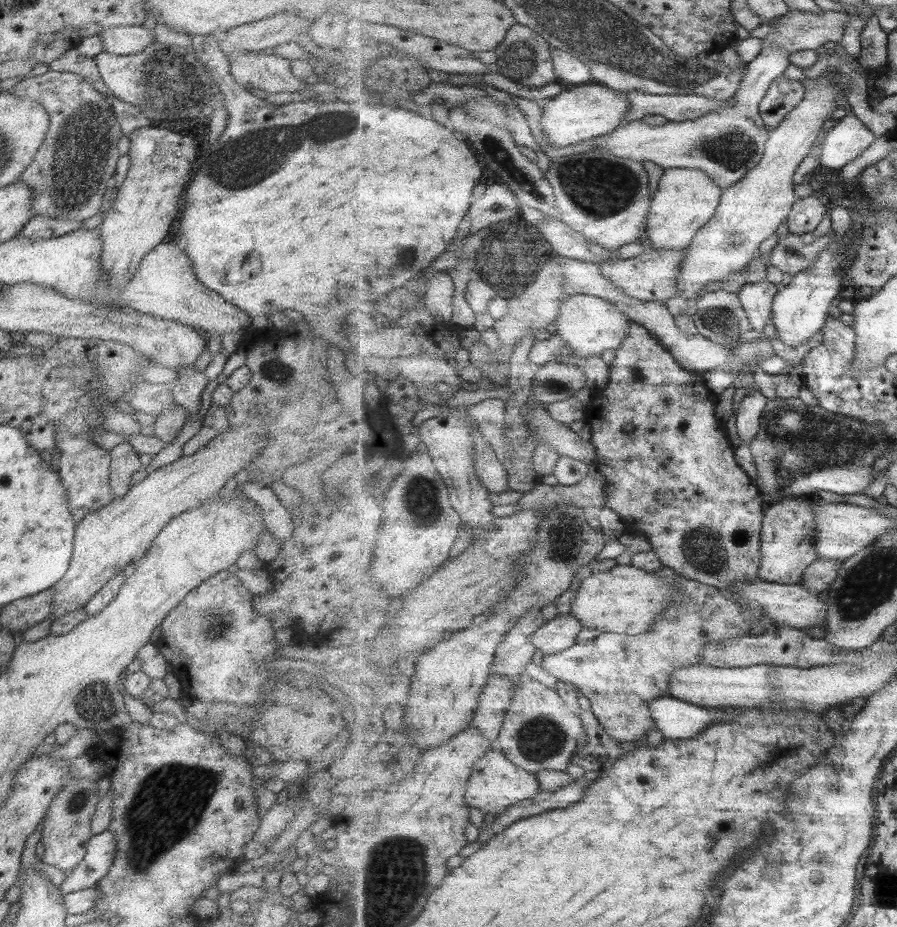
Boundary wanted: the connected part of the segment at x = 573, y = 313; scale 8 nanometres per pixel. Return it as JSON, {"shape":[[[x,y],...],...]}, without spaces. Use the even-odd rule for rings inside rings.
{"shape":[[[577,294],[563,299],[556,324],[559,326],[558,335],[562,335],[576,349],[576,356],[590,358],[600,357],[608,350],[618,350],[626,342],[633,320],[617,304],[605,298]]]}

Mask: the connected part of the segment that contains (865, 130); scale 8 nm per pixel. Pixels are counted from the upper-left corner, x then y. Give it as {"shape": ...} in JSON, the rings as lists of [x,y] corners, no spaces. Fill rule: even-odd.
{"shape":[[[853,112],[824,135],[822,164],[834,172],[848,166],[848,162],[854,162],[879,139]]]}

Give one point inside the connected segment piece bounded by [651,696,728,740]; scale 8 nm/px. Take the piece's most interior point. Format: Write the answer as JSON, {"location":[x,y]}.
{"location":[677,719]}

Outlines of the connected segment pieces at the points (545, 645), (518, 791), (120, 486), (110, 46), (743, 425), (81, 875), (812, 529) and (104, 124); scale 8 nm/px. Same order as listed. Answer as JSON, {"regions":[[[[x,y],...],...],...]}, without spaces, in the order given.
{"regions":[[[[570,612],[551,620],[533,636],[533,641],[545,655],[558,654],[576,646],[584,630],[584,624]]],[[[497,747],[484,758],[481,758],[474,767],[467,799],[473,808],[478,808],[484,813],[494,814],[495,817],[498,817],[515,804],[532,800],[541,792],[543,792],[543,785],[538,774],[528,772],[527,769],[516,764],[507,753]]],[[[128,442],[116,444],[109,453],[111,454],[109,474],[111,489],[114,499],[119,499],[130,490],[132,474],[143,467],[138,459],[138,453]]],[[[151,25],[111,26],[101,30],[99,34],[104,43],[104,51],[117,55],[142,52],[148,45],[156,41]]],[[[753,391],[746,395],[742,404],[739,405],[737,428],[742,440],[740,445],[749,442],[750,446],[755,436],[762,430],[762,419],[769,401],[761,391]]],[[[106,829],[104,832],[94,835],[87,844],[84,858],[59,886],[62,896],[69,892],[78,892],[79,889],[95,887],[97,882],[108,874],[116,851],[116,838],[114,838],[113,832]]],[[[790,497],[769,504],[766,510],[762,552],[765,564],[760,569],[762,581],[776,584],[802,584],[808,568],[820,558],[817,548],[818,499]]],[[[52,72],[43,76],[28,76],[8,92],[16,98],[30,98],[36,100],[48,113],[50,126],[46,133],[46,140],[40,146],[36,157],[30,166],[22,173],[20,181],[33,190],[32,212],[34,216],[42,218],[56,218],[56,220],[78,220],[98,215],[101,211],[103,194],[114,187],[114,175],[120,152],[118,141],[123,137],[121,126],[115,118],[114,110],[104,100],[104,96],[95,90],[95,86],[86,82],[82,76],[74,72]]]]}

